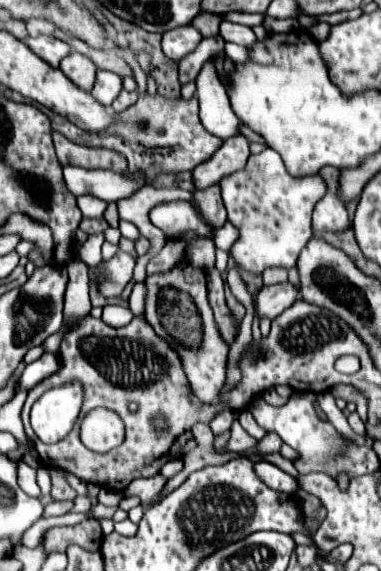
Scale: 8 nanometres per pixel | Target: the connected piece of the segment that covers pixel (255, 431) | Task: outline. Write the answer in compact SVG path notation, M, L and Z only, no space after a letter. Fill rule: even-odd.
M243 410L243 412L239 414L239 422L241 422L241 426L243 426L253 438L257 438L257 440L261 440L261 438L267 434L267 430L261 428L261 426L255 422L255 418L253 418L253 414L251 414L249 410Z

